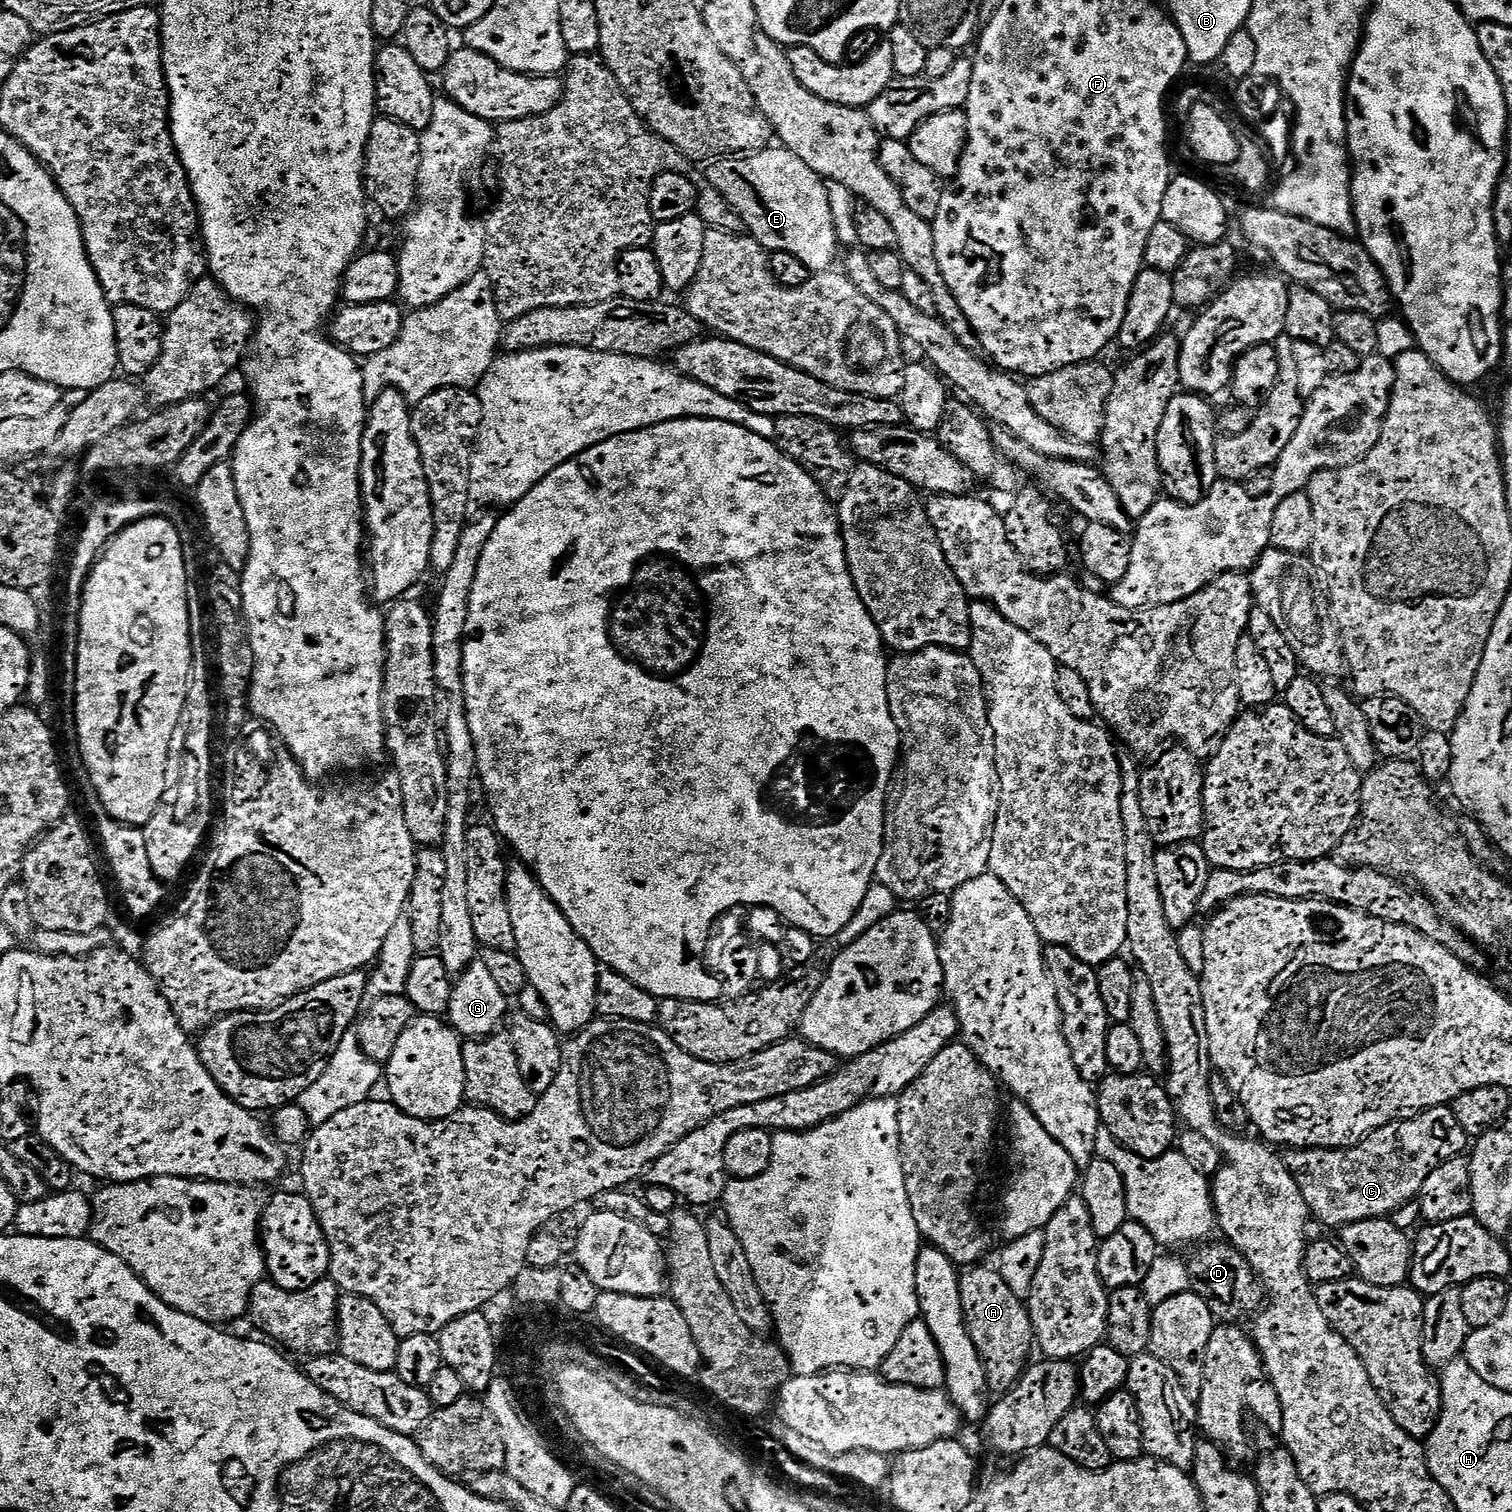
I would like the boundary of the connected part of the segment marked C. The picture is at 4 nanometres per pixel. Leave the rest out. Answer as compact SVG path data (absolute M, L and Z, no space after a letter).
M1441 1106L1428 1108L1417 1116L1411 1116L1409 1120L1395 1120L1386 1126L1375 1128L1369 1136L1346 1148L1288 1150L1283 1153L1282 1159L1294 1182L1298 1182L1298 1190L1309 1213L1315 1219L1317 1216L1322 1223L1329 1224L1333 1230L1339 1230L1345 1224L1391 1217L1397 1209L1413 1203L1420 1195L1422 1182L1430 1178L1430 1170L1434 1170L1450 1158L1461 1155L1469 1144L1470 1138L1462 1130L1462 1126L1458 1126L1458 1118L1454 1118L1451 1107Z

